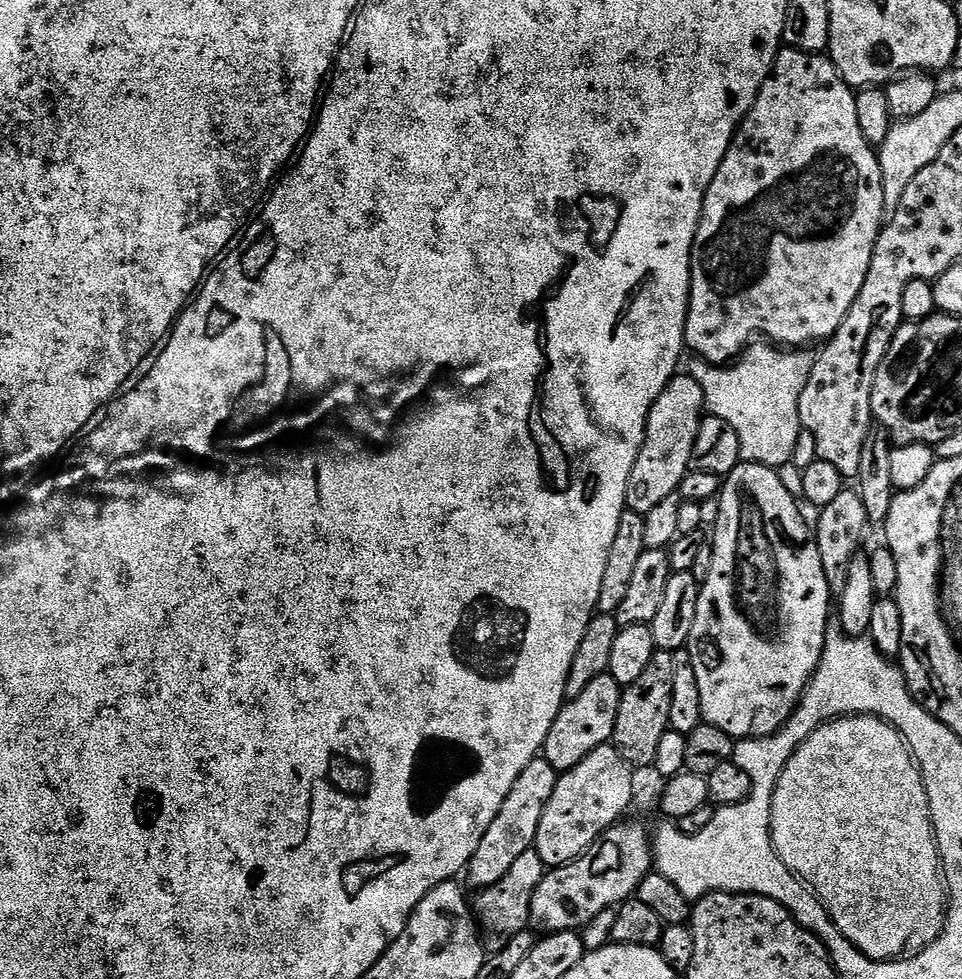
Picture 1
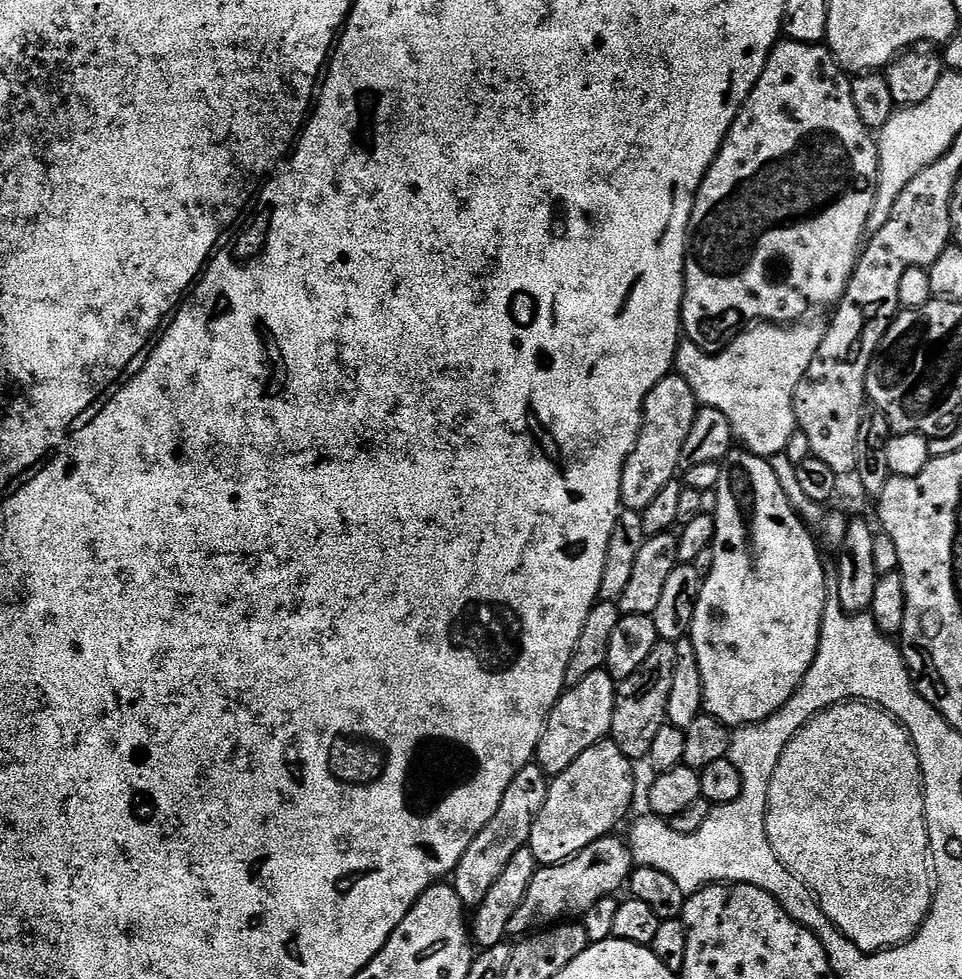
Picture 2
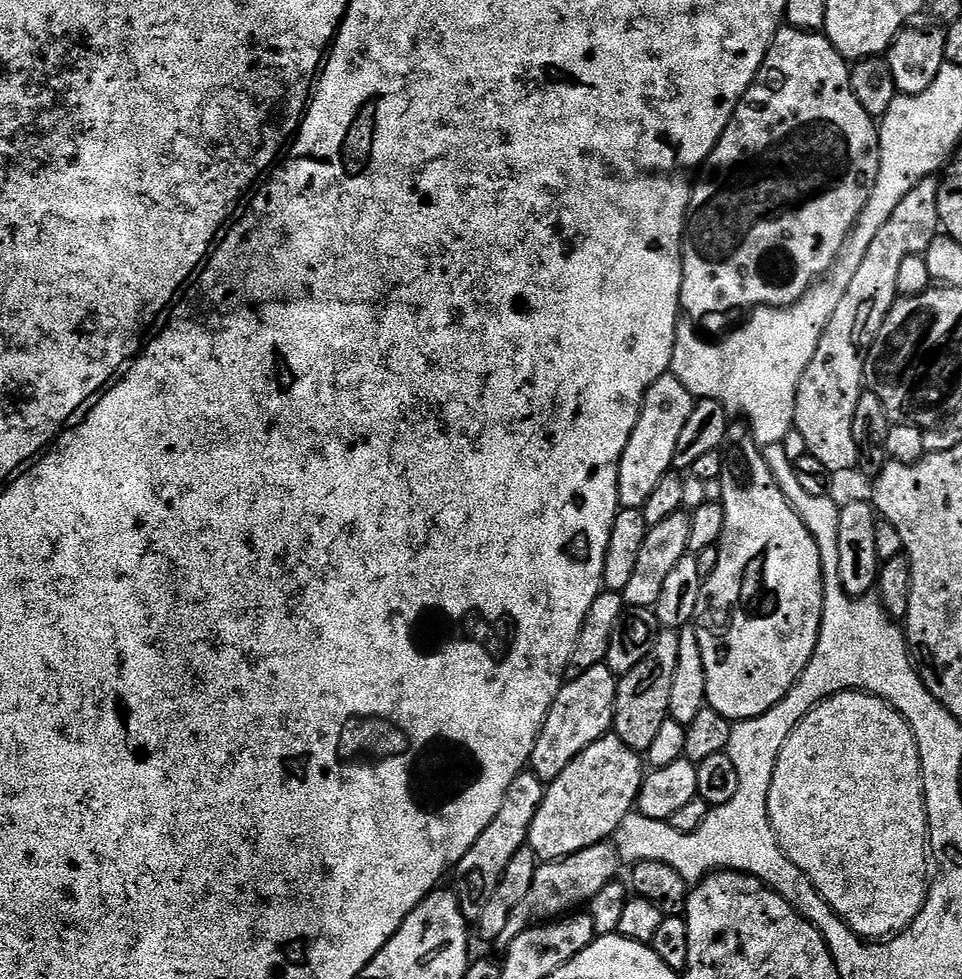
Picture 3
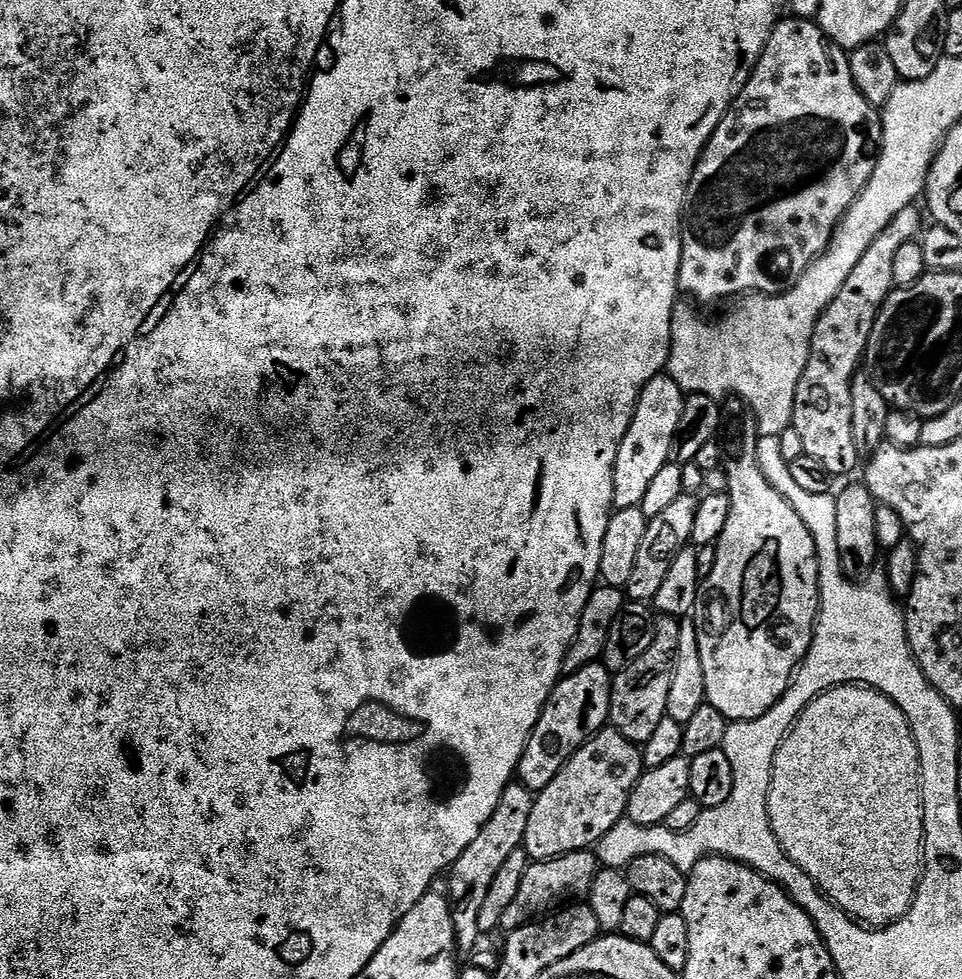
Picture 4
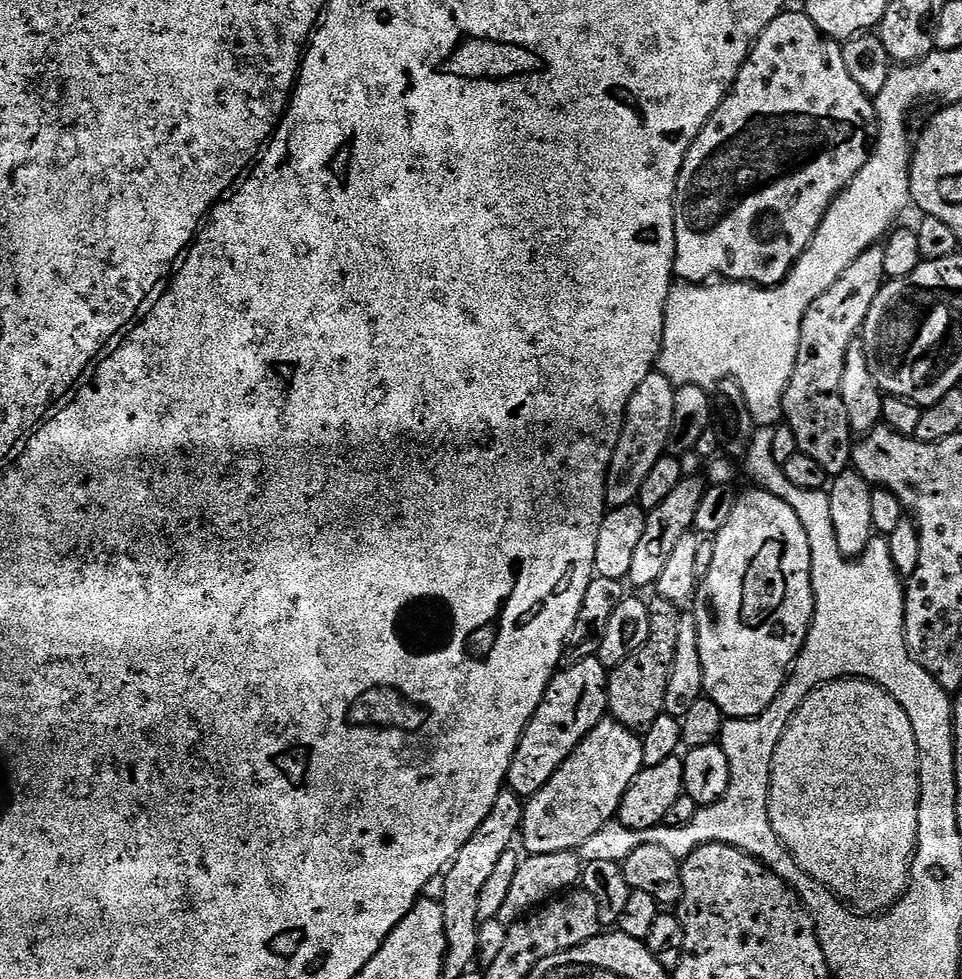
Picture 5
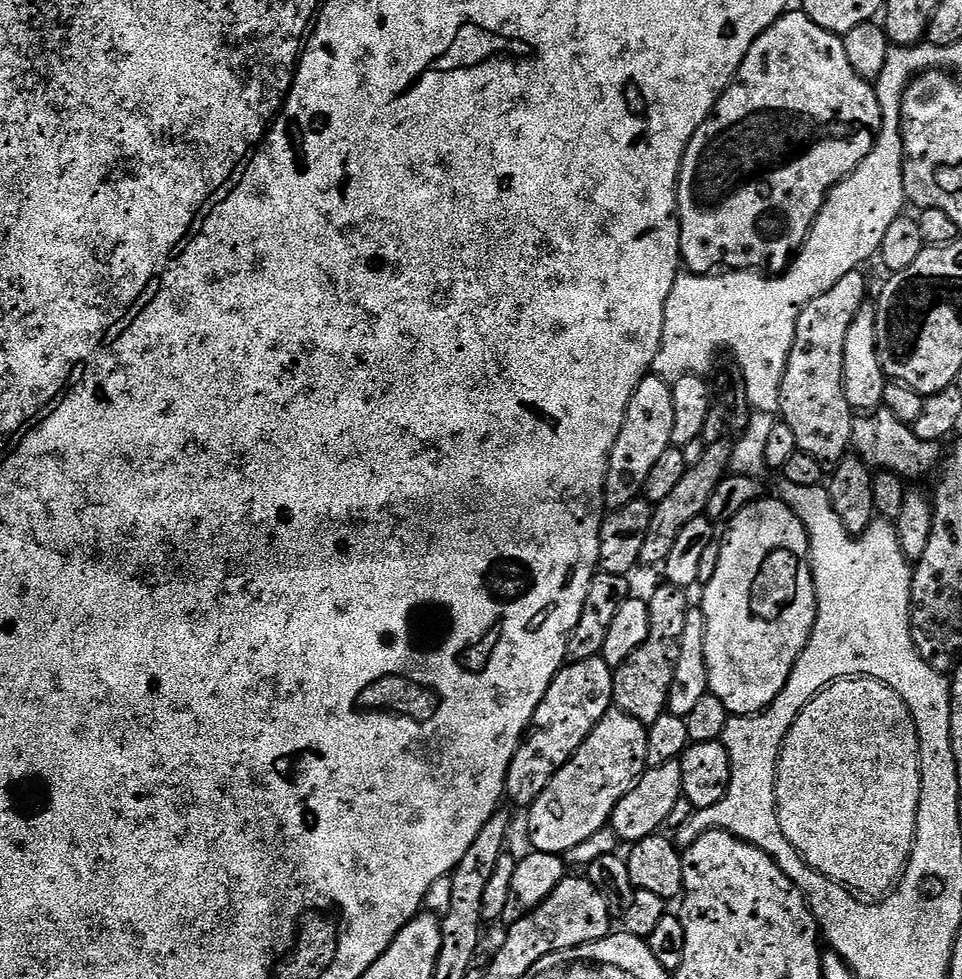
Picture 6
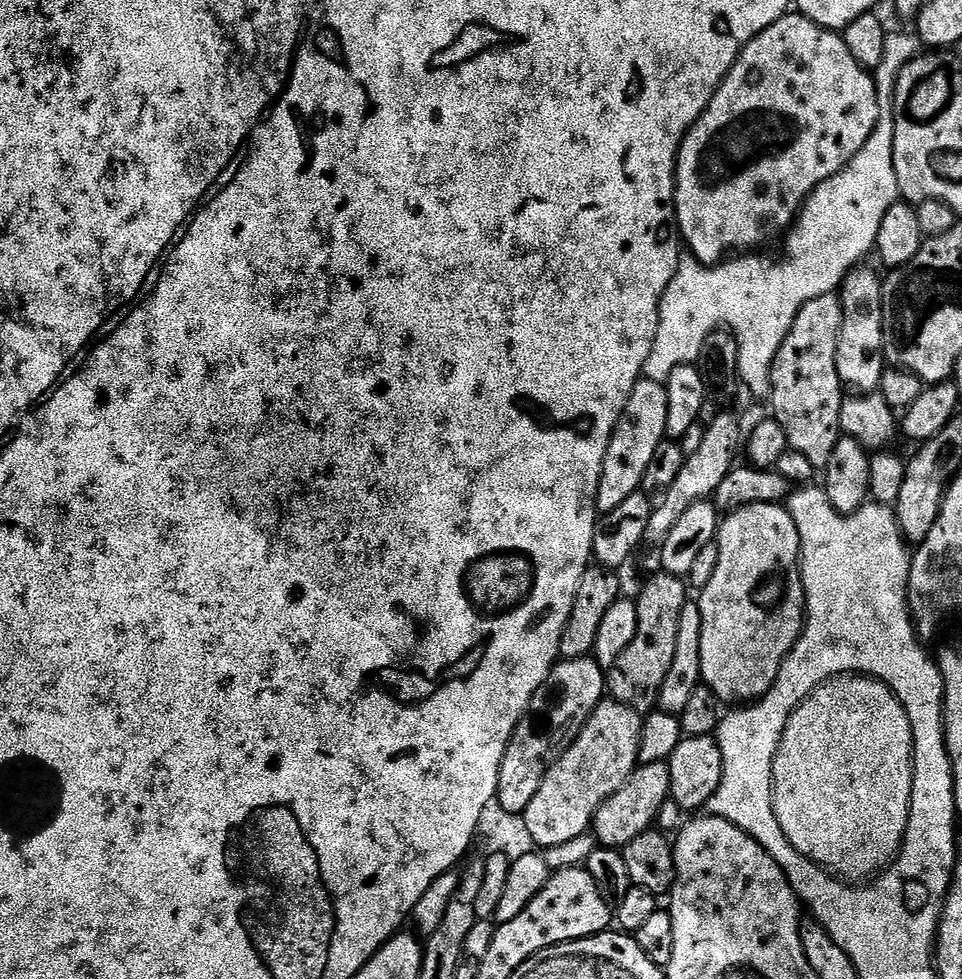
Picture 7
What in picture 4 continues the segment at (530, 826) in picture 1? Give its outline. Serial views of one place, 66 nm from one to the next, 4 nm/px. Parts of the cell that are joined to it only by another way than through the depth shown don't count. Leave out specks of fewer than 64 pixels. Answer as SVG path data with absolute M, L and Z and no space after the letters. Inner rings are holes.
M519 782L508 784L506 790L502 790L502 798L494 814L490 814L486 826L482 826L478 838L474 838L474 842L466 846L464 853L459 856L447 873L446 895L452 906L456 946L461 953L474 951L476 943L482 940L482 934L478 930L478 917L486 894L490 891L491 884L494 883L498 869L506 863L506 858L510 858L514 850L522 847L526 825L530 823L530 810L534 810L535 801L536 796L526 785Z

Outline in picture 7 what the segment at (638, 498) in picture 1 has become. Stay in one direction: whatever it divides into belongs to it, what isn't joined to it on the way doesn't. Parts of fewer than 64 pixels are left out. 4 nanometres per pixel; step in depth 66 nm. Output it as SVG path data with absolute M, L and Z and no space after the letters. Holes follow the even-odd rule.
M641 378L634 386L624 416L618 422L606 450L606 462L602 466L602 478L596 495L596 507L601 513L618 510L618 506L622 506L622 502L626 502L630 494L641 491L644 475L654 459L654 452L668 436L667 414L665 385Z

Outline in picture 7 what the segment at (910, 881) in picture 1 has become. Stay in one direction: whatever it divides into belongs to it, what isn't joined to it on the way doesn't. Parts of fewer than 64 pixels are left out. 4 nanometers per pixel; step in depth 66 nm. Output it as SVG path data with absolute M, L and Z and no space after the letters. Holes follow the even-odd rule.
M845 674L835 680L829 680L827 684L821 684L812 695L807 696L782 729L784 737L776 755L772 774L774 777L776 817L786 834L786 838L790 838L792 845L803 856L810 858L815 864L837 877L847 878L852 882L864 882L867 881L864 880L867 876L873 875L872 877L875 877L877 874L883 873L900 854L900 846L904 842L904 835L908 829L908 819L912 813L912 787L916 773L914 763L916 743L912 733L912 723L908 717L908 711L904 708L904 703L892 693L892 689L888 685L880 683L875 678L869 678L863 674Z

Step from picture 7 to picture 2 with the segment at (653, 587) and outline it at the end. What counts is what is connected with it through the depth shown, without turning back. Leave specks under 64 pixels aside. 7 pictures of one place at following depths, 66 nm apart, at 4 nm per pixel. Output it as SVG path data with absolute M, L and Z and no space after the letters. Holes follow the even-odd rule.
M661 640L650 650L650 658L630 674L630 678L619 681L616 685L614 702L614 722L610 739L616 743L618 750L626 754L633 762L647 761L650 745L658 730L668 723L666 702L670 702L670 685L674 683L674 666L676 665L676 645L670 640Z

